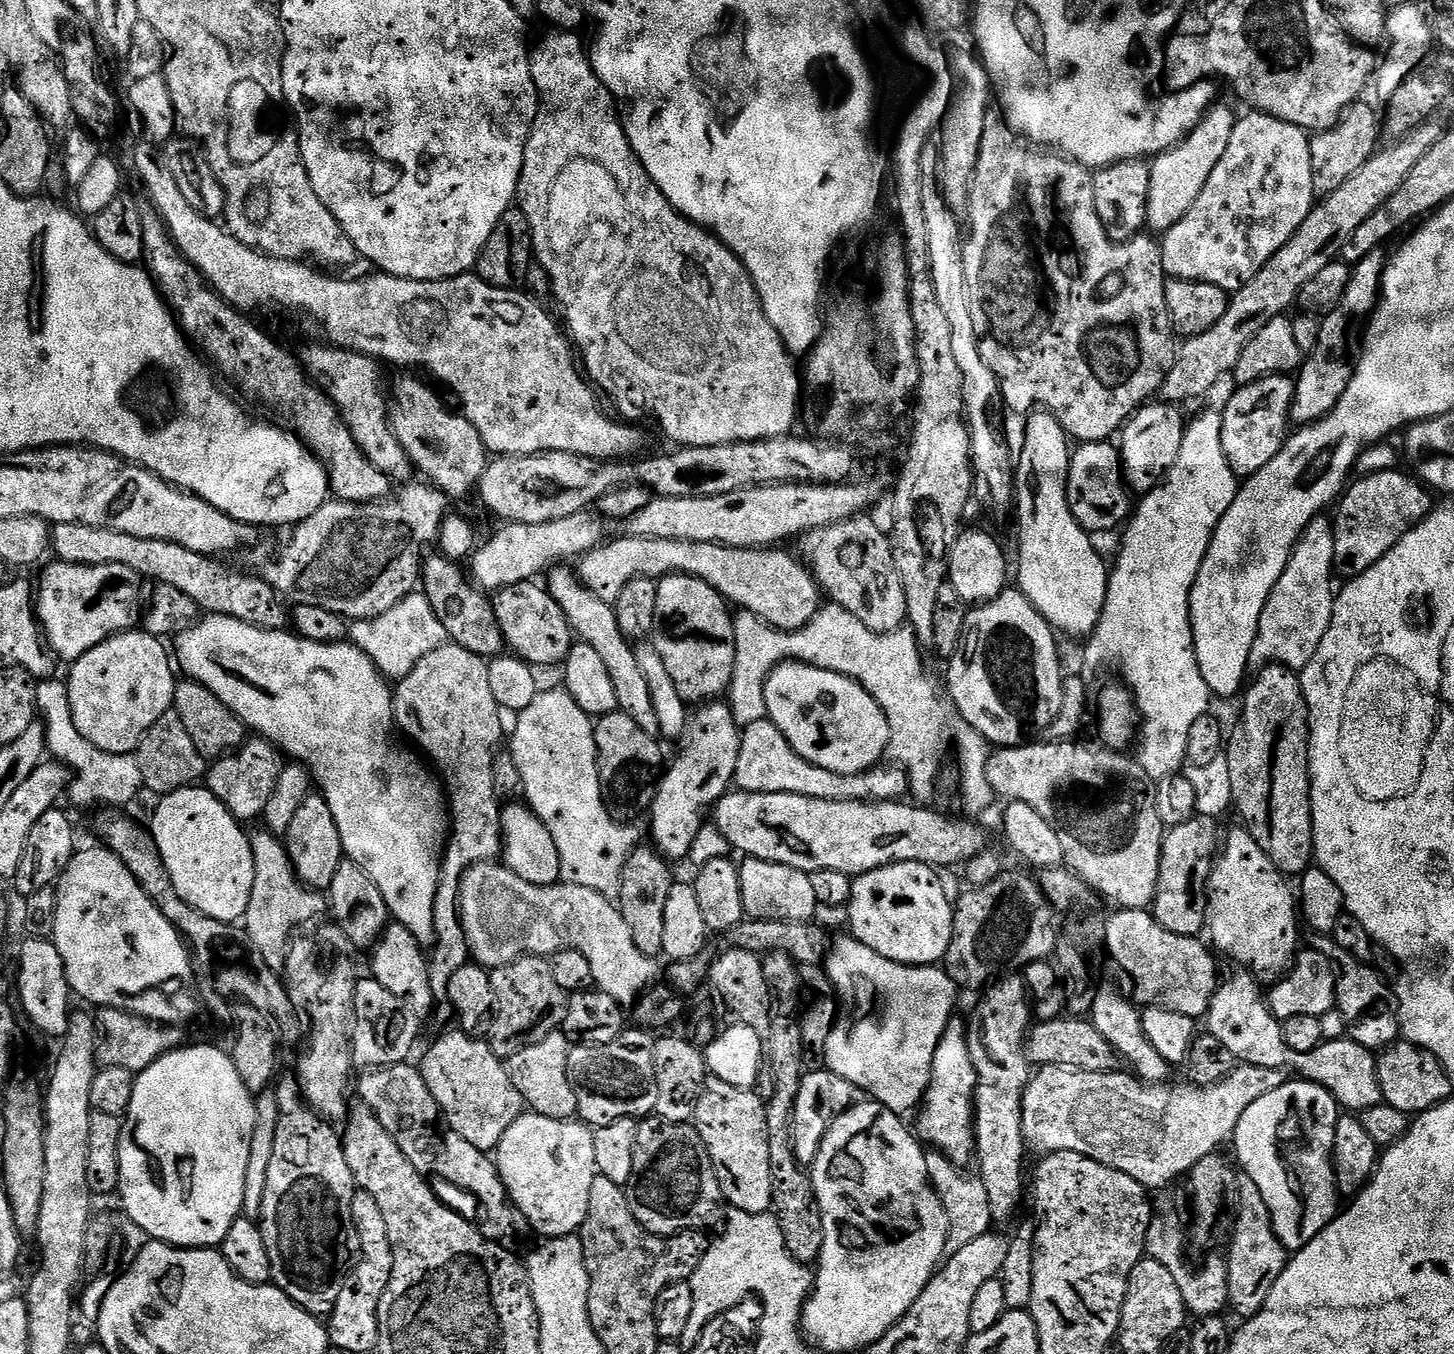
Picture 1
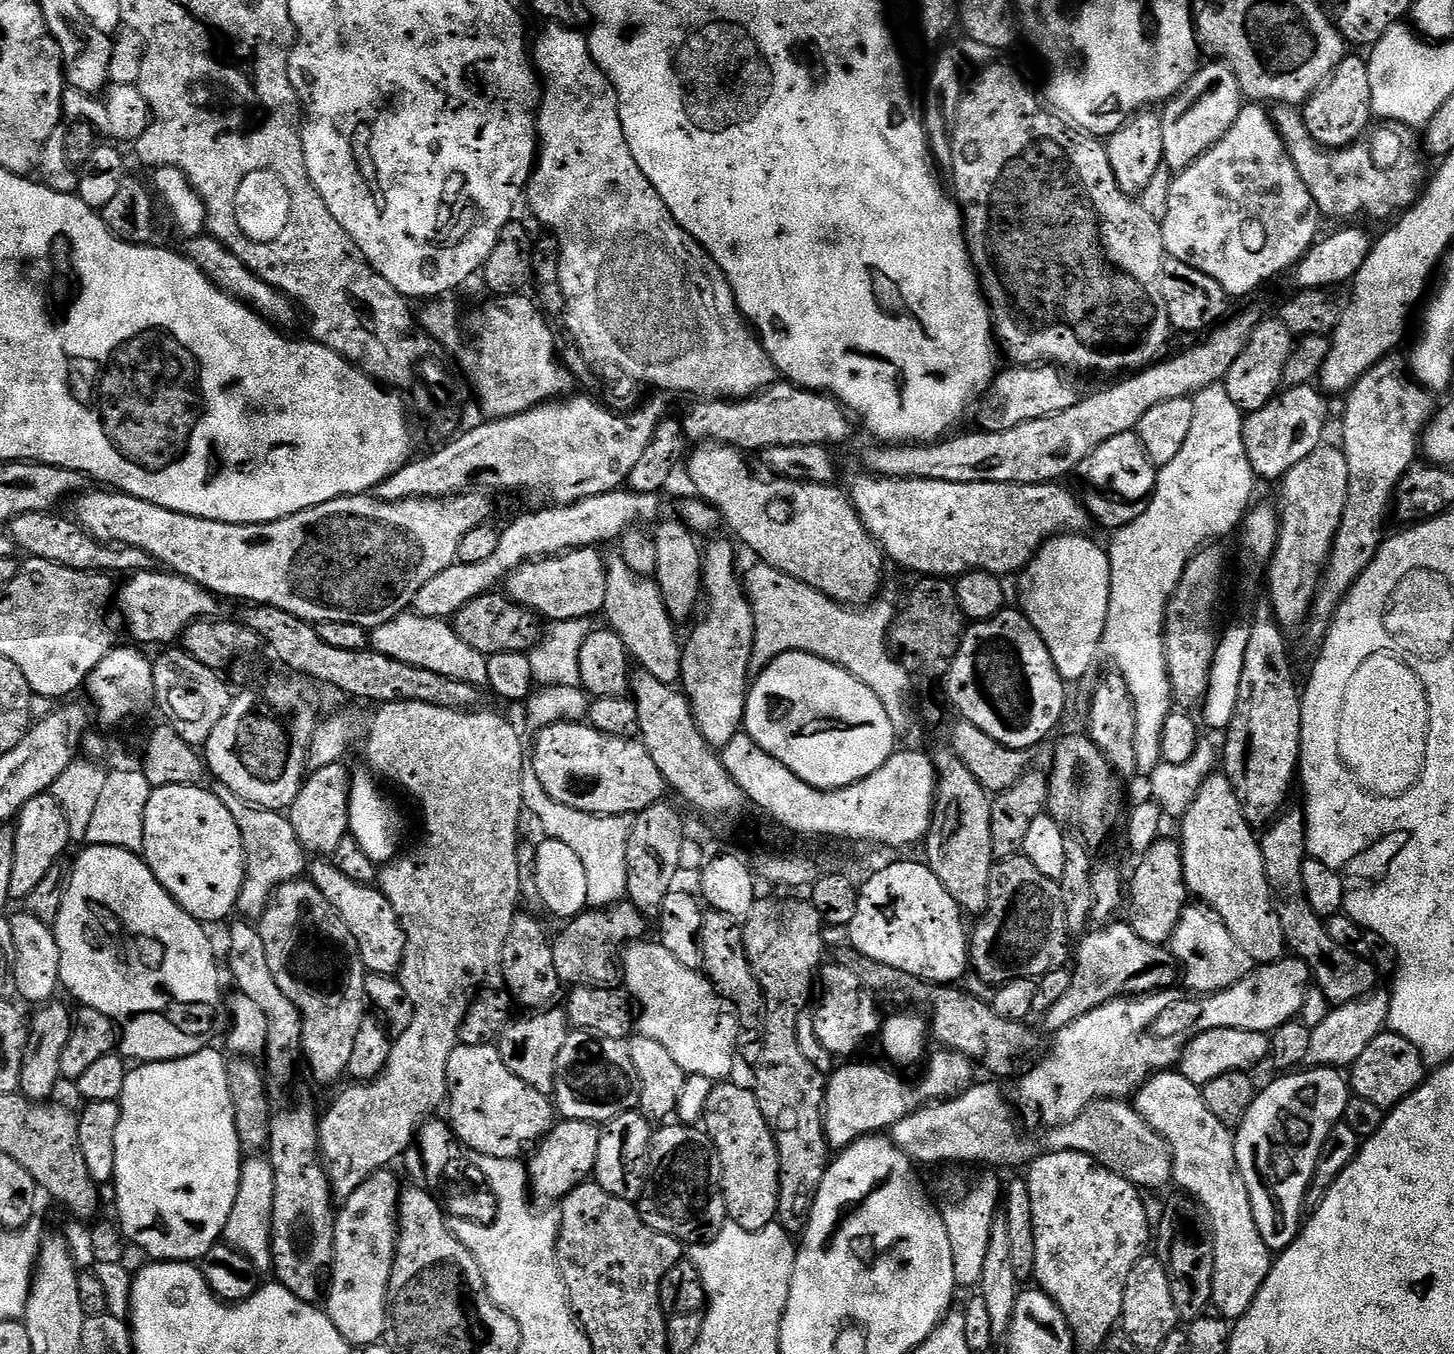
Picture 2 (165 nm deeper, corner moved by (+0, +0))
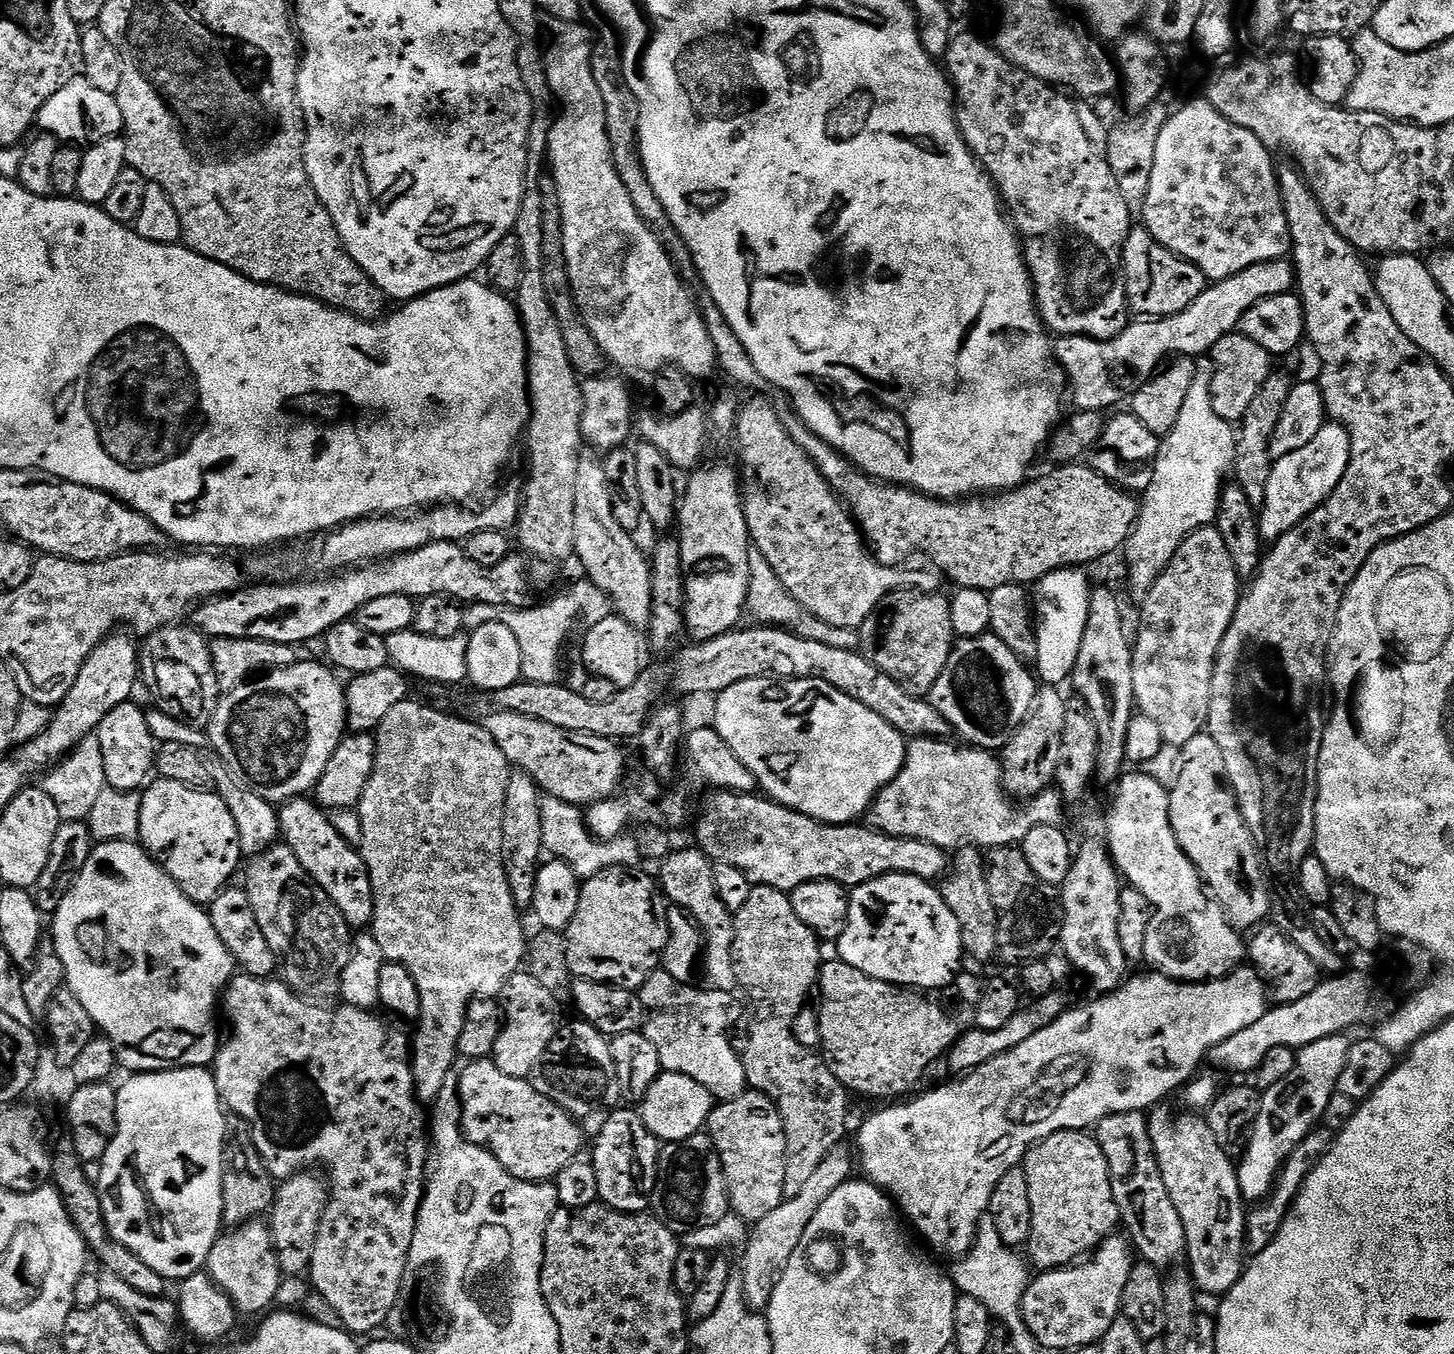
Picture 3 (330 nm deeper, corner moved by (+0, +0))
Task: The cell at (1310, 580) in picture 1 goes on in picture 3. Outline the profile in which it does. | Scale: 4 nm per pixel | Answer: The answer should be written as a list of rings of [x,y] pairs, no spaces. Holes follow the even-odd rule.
[[[1325,422],[1318,435],[1302,446],[1302,450],[1294,450],[1294,454],[1275,457],[1270,470],[1270,482],[1266,482],[1266,498],[1259,505],[1260,534],[1265,541],[1277,540],[1286,534],[1302,518],[1306,518],[1320,504],[1330,498],[1330,494],[1342,482],[1346,474],[1346,466],[1350,462],[1350,446],[1352,439],[1346,429],[1335,422]]]

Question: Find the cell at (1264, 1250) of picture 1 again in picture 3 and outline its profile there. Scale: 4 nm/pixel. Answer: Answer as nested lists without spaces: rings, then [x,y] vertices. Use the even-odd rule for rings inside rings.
[[[1157,1106],[1151,1109],[1148,1116],[1148,1129],[1150,1130],[1150,1138],[1154,1146],[1154,1154],[1158,1162],[1158,1170],[1162,1170],[1162,1182],[1166,1182],[1166,1194],[1170,1194],[1170,1202],[1174,1202],[1174,1210],[1178,1210],[1178,1218],[1182,1218],[1182,1230],[1186,1230],[1186,1264],[1192,1273],[1197,1289],[1201,1293],[1204,1292],[1208,1296],[1223,1297],[1225,1292],[1229,1292],[1237,1282],[1240,1281],[1246,1267],[1246,1249],[1244,1246],[1244,1235],[1246,1234],[1246,1222],[1248,1214],[1246,1211],[1246,1201],[1240,1192],[1240,1173],[1237,1165],[1234,1163],[1233,1157],[1222,1150],[1222,1146],[1218,1146],[1218,1138],[1214,1138],[1213,1132],[1210,1131],[1207,1119],[1200,1114],[1188,1114],[1192,1116],[1175,1116],[1170,1109],[1164,1108],[1168,1106]]]

